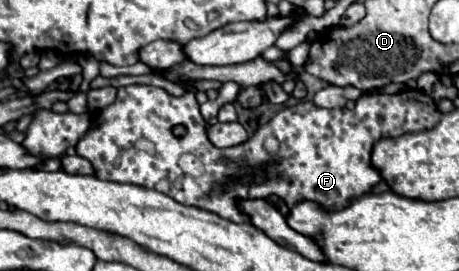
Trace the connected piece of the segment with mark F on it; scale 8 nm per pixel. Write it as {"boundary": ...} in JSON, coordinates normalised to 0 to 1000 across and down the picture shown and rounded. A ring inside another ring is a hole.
{"boundary":[[[288,310],[288,317],[257,325],[253,376],[209,421],[209,472],[200,472],[170,524],[166,554],[179,583],[200,598],[200,613],[209,620],[209,649],[222,664],[331,694],[379,731],[392,753],[458,775],[501,819],[545,819],[540,790],[523,775],[527,738],[580,738],[588,723],[606,723],[623,745],[627,768],[662,738],[688,745],[723,782],[754,768],[767,738],[793,723],[810,686],[828,672],[828,657],[810,657],[815,635],[806,620],[806,554],[819,517],[946,472],[959,428],[963,421],[950,376],[915,332],[876,332],[854,354],[845,347],[784,354],[767,406],[763,399],[706,406],[706,399],[688,399],[671,369],[654,369],[645,391],[619,399],[584,458],[566,465],[562,487],[532,531],[505,546],[471,546],[449,502],[449,443],[436,421],[436,384],[418,332],[405,332],[397,354],[375,354],[357,325]],[[392,458],[405,472],[401,502],[383,502],[375,487],[375,472]],[[584,502],[597,502],[610,524],[601,568],[588,568],[575,546]],[[401,568],[418,568],[444,605],[440,649],[414,649],[392,620],[388,598]]]}

